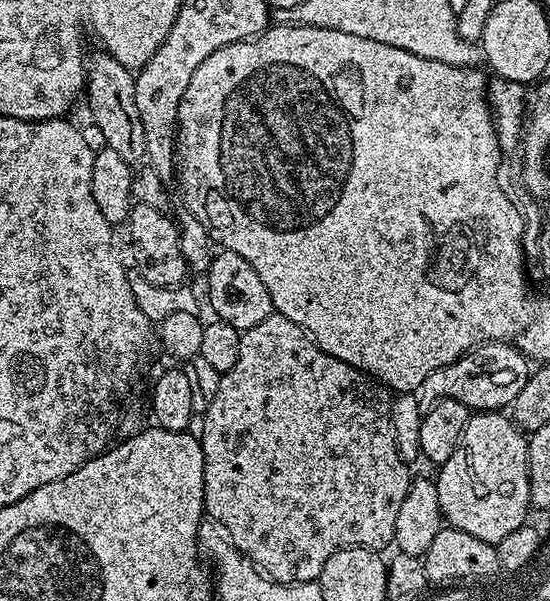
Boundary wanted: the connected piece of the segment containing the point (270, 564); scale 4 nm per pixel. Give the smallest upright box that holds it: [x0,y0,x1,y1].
[200,313,414,583]

